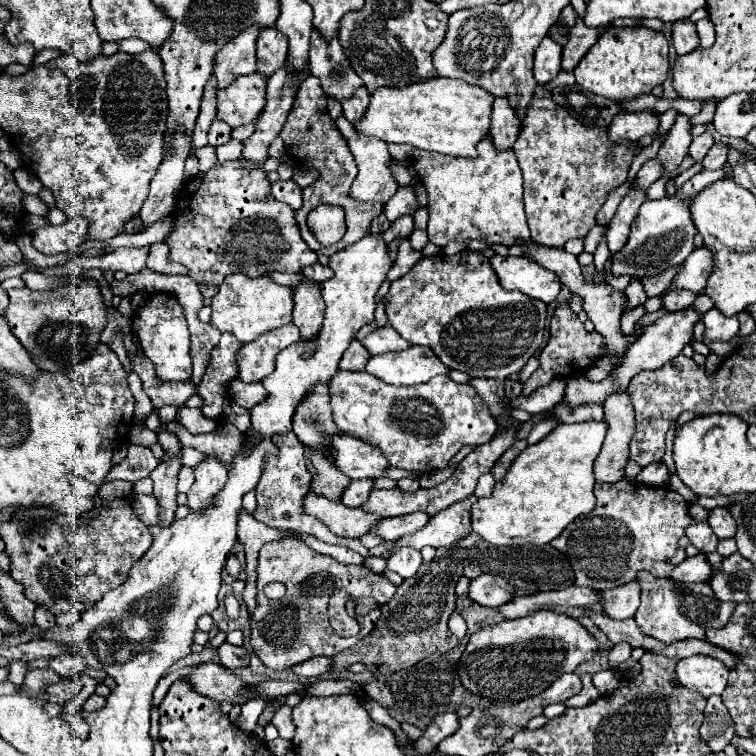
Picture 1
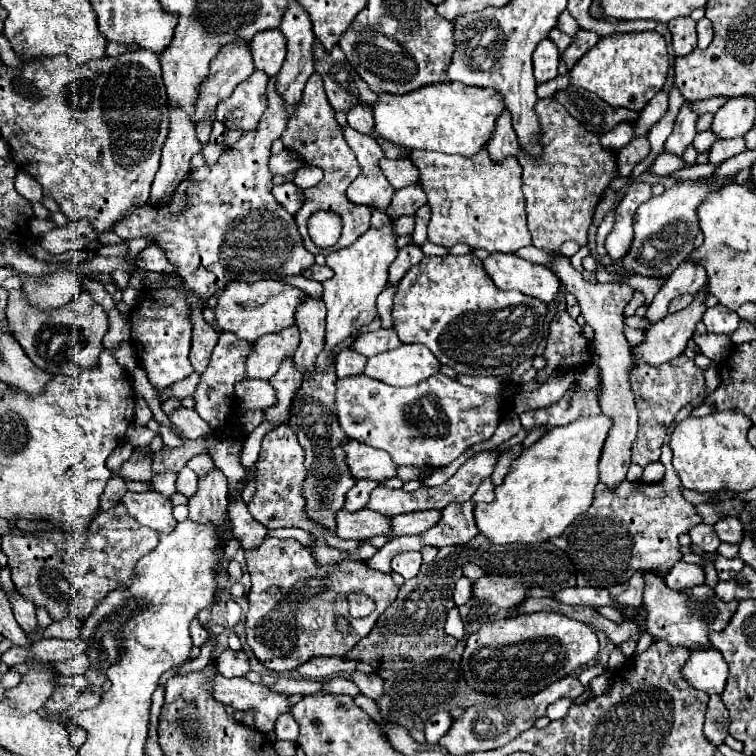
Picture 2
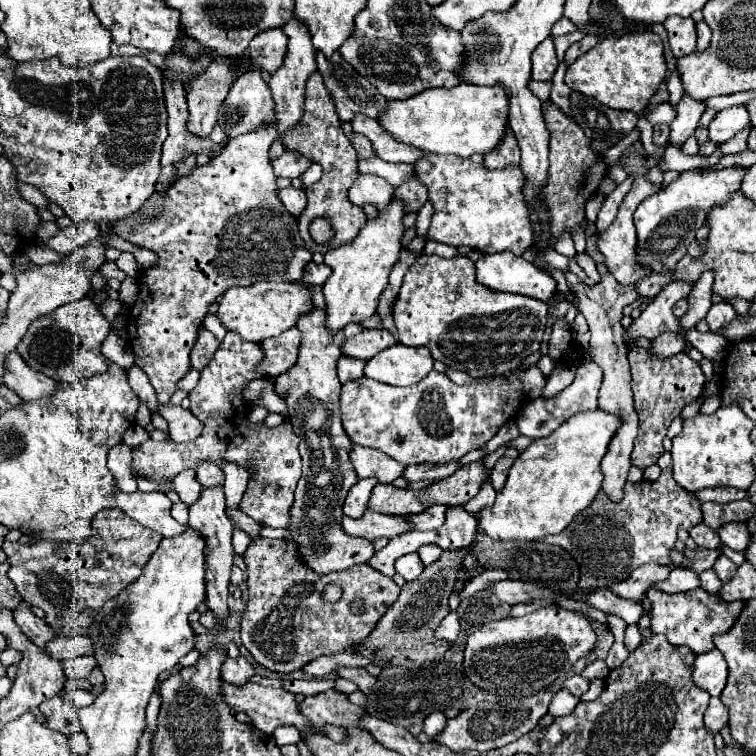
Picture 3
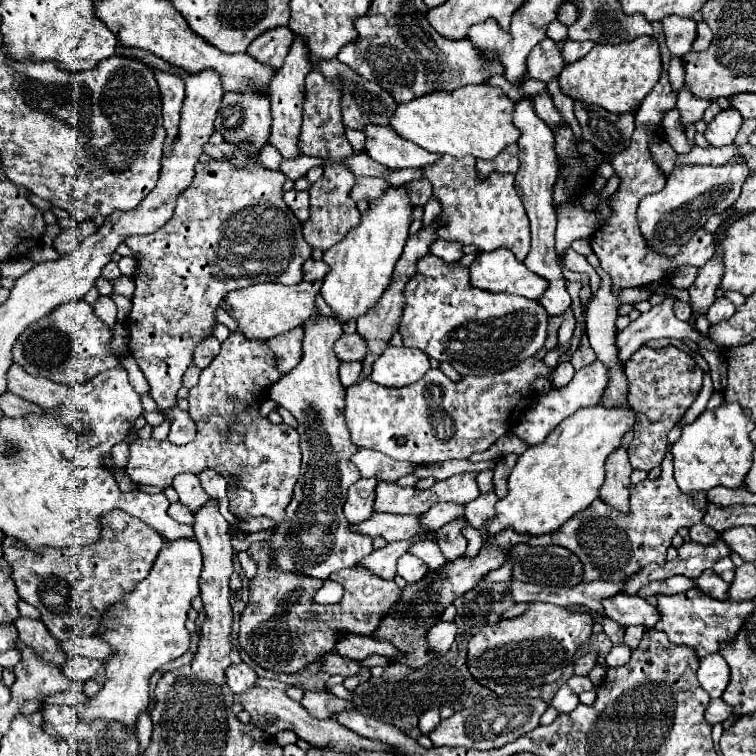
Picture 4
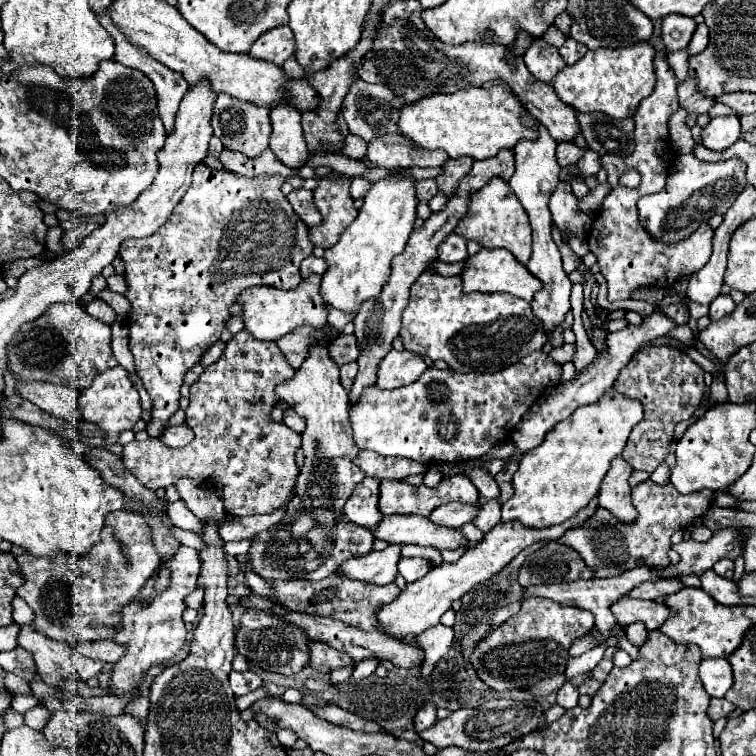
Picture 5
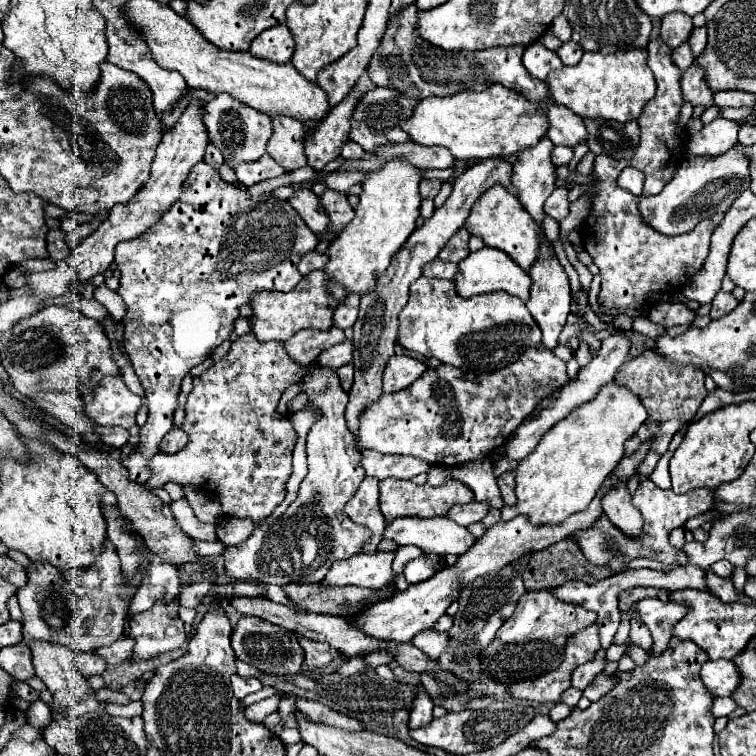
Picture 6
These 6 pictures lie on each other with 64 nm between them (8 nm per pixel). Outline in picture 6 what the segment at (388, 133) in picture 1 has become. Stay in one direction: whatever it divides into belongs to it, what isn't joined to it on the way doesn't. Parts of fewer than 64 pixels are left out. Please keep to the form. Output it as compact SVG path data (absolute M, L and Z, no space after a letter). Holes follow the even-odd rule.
M492 84L482 92L458 92L446 98L424 98L414 108L414 116L408 118L402 128L416 144L444 146L458 160L468 158L496 158L518 154L528 146L536 146L548 132L546 106L526 100L516 90L508 90L502 84Z

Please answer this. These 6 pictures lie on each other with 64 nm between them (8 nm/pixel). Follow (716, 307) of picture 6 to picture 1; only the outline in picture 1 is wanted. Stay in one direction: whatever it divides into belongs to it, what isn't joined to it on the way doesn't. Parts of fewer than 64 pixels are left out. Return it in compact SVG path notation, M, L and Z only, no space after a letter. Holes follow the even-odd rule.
M718 308L708 310L702 316L702 322L706 326L704 336L708 340L732 340L738 334L738 318L736 316L724 316Z

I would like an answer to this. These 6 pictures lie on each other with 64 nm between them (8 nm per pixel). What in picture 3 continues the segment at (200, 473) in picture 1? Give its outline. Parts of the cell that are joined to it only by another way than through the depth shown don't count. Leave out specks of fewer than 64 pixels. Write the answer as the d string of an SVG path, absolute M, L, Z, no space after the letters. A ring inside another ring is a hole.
M204 488L200 494L200 500L190 506L190 526L196 528L196 532L202 532L206 542L206 606L214 612L218 622L222 624L228 618L228 586L230 586L230 570L232 570L232 522L224 514L226 500L224 500L224 488Z

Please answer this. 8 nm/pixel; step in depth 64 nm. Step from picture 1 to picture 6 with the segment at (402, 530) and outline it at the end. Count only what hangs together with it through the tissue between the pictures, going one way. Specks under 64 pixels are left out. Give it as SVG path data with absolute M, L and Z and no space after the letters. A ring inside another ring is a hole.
M468 502L468 504L458 504L458 506L454 506L448 514L446 514L446 518L450 518L450 520L454 520L454 522L458 522L458 524L462 524L462 526L468 526L468 524L472 524L472 522L480 522L486 514L488 514L488 510L490 510L490 504L488 502Z

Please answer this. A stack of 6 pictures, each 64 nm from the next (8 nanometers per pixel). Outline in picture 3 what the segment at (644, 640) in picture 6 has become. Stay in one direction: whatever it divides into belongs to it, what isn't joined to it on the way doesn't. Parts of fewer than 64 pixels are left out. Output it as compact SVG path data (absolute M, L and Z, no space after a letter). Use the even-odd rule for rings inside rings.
M628 626L628 628L626 628L626 638L624 638L626 648L628 648L630 652L636 650L636 646L640 644L640 640L642 640L642 634L640 634L638 626Z

